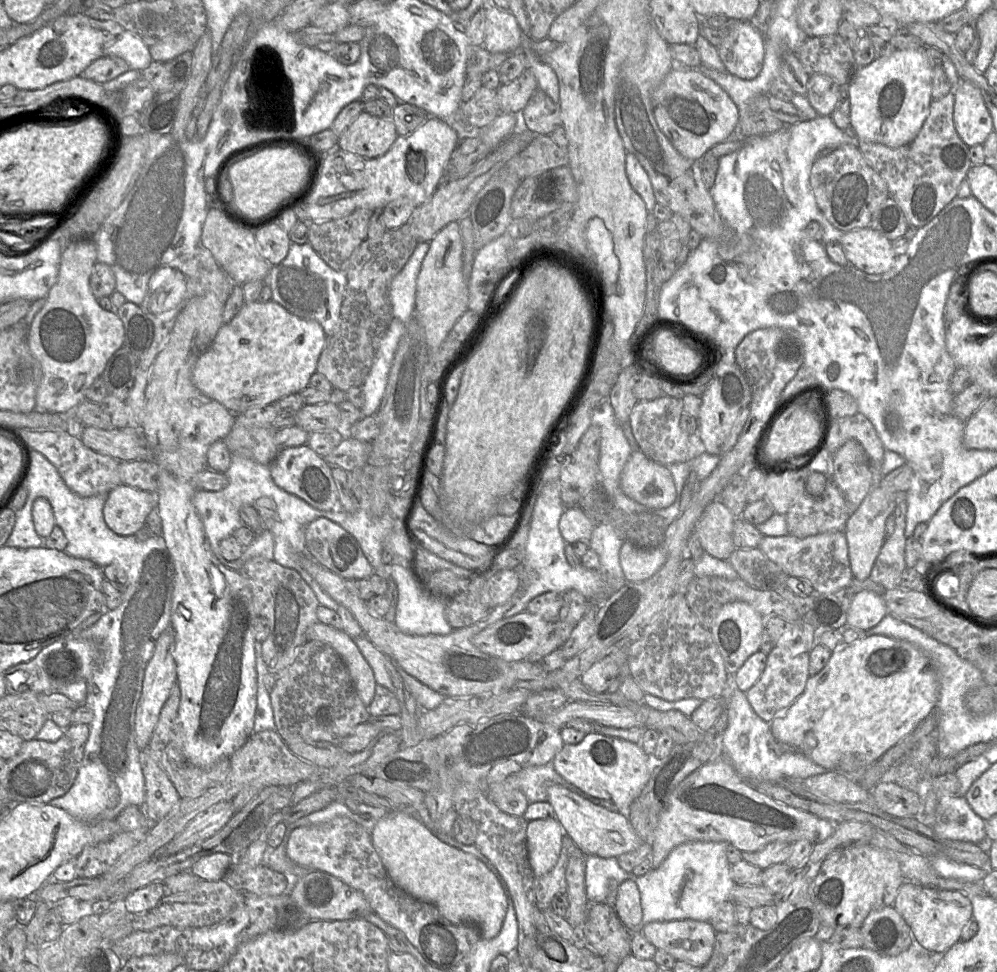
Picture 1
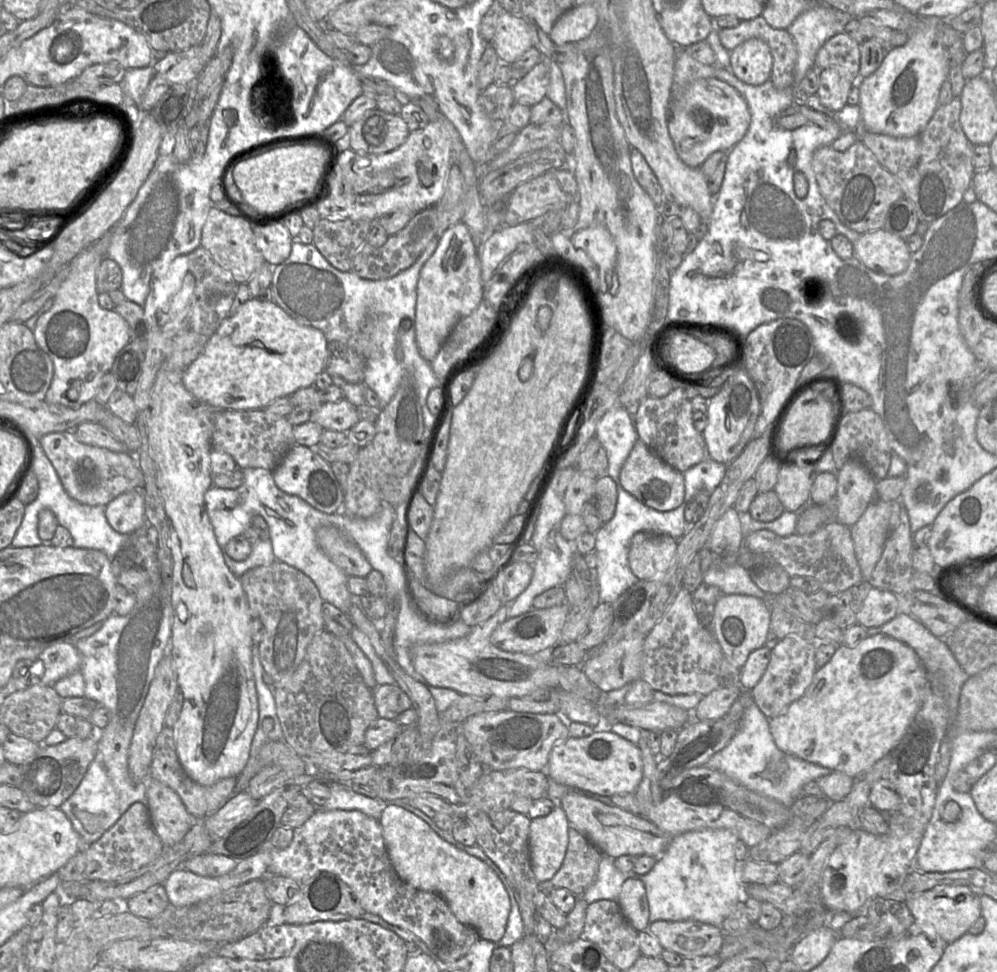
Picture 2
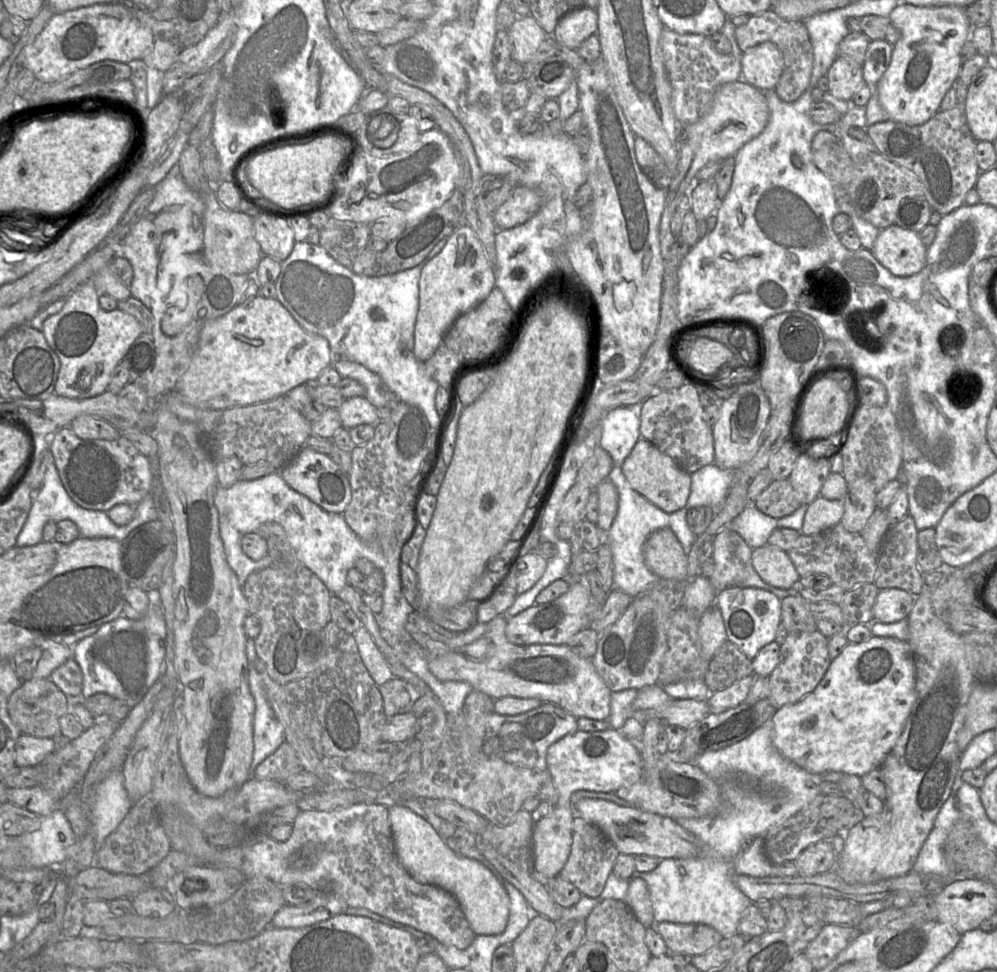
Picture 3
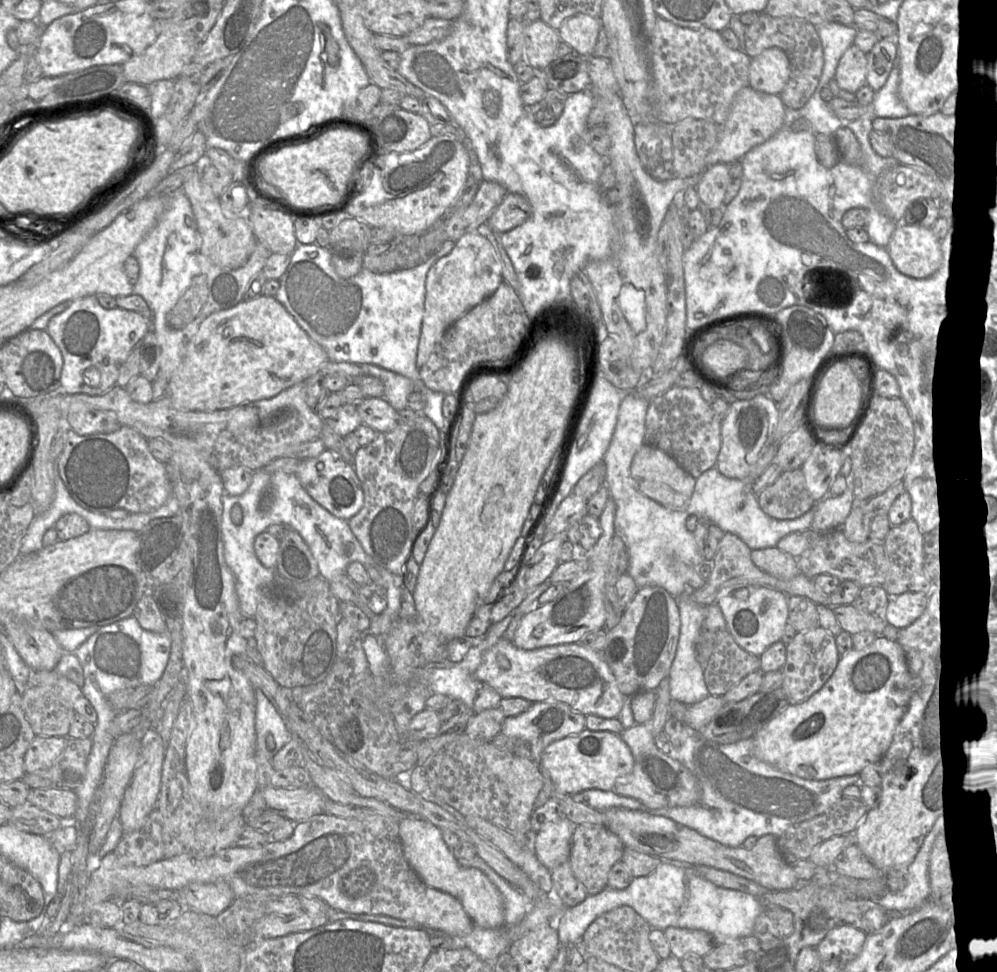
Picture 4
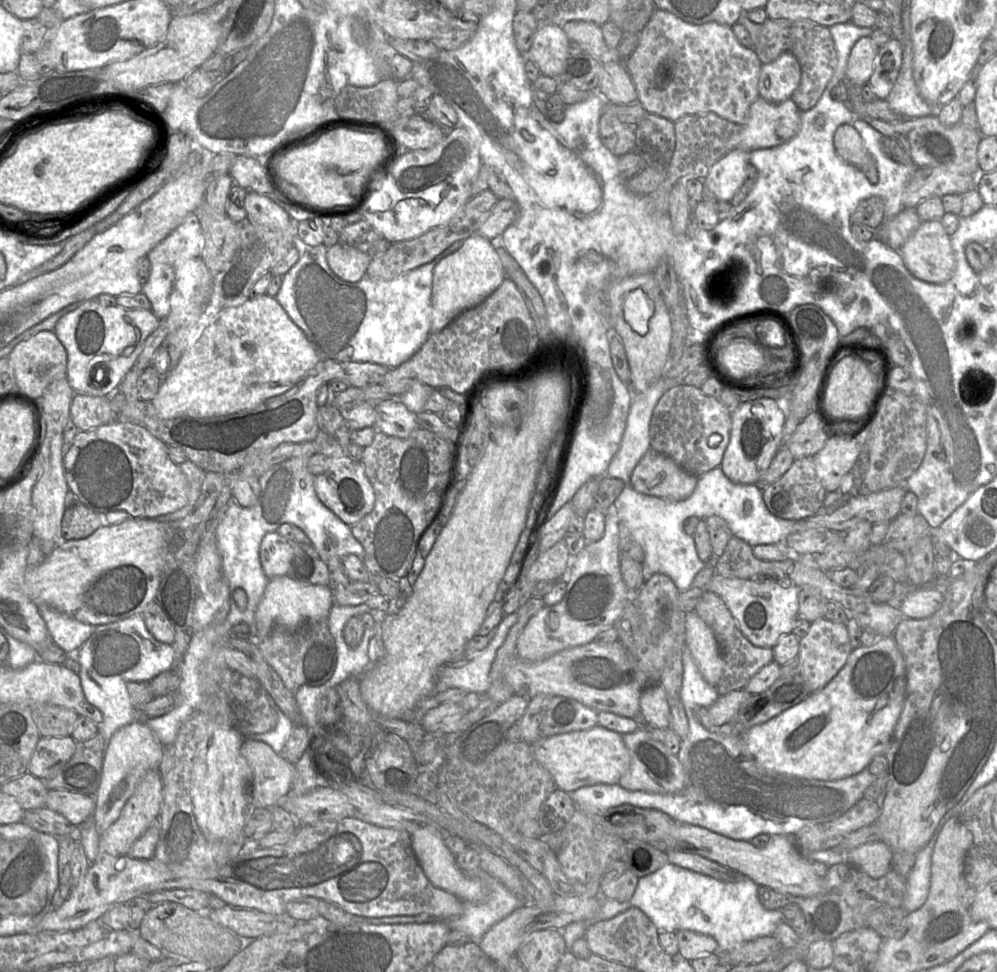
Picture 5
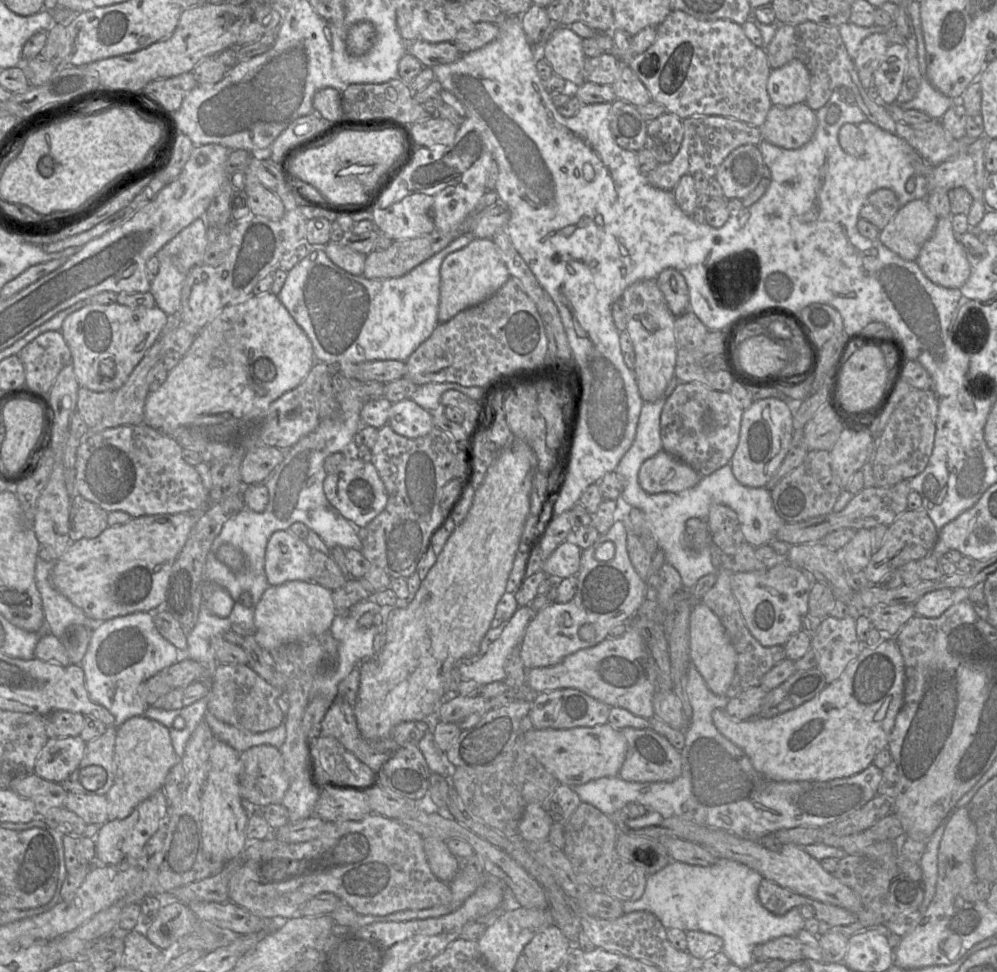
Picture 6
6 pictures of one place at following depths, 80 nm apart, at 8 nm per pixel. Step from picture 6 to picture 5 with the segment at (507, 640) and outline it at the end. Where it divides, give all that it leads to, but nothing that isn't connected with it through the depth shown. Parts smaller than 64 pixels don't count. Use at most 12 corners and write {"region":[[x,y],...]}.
{"region":[[506,615],[489,644],[465,665],[442,667],[436,693],[485,694],[497,652],[517,619]]}

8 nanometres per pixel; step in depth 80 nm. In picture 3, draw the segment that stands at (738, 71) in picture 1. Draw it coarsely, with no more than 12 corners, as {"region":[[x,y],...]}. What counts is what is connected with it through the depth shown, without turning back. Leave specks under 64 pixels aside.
{"region":[[762,42],[741,55],[742,78],[774,90],[784,68],[780,50]]}

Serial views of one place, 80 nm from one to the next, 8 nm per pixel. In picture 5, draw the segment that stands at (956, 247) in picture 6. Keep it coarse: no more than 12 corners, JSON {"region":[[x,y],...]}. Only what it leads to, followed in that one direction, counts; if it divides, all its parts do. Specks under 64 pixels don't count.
{"region":[[940,220],[922,222],[898,252],[921,281],[942,284],[954,251]]}

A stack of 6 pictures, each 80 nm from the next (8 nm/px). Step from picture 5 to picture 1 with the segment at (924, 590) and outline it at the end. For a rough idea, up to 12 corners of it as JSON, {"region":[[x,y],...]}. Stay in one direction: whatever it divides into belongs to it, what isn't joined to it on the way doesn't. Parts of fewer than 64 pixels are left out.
{"region":[[858,591],[847,627],[867,631],[888,615],[882,595]]}

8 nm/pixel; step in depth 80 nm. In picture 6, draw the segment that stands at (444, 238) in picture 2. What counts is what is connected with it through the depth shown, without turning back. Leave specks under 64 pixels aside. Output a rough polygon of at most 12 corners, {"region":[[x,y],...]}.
{"region":[[474,238],[440,268],[438,321],[510,278],[493,239]]}

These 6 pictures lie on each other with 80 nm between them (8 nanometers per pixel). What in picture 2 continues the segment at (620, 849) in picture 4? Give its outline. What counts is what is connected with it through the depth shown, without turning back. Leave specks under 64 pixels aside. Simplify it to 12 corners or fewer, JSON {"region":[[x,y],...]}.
{"region":[[570,827],[563,863],[539,883],[549,894],[564,888],[582,897],[602,857]]}

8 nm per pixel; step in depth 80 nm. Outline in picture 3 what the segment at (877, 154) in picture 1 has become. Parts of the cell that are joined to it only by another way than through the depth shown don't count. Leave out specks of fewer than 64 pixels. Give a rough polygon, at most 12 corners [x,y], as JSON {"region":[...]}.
{"region":[[965,109],[867,127],[918,176],[933,211],[965,204],[980,174]]}

